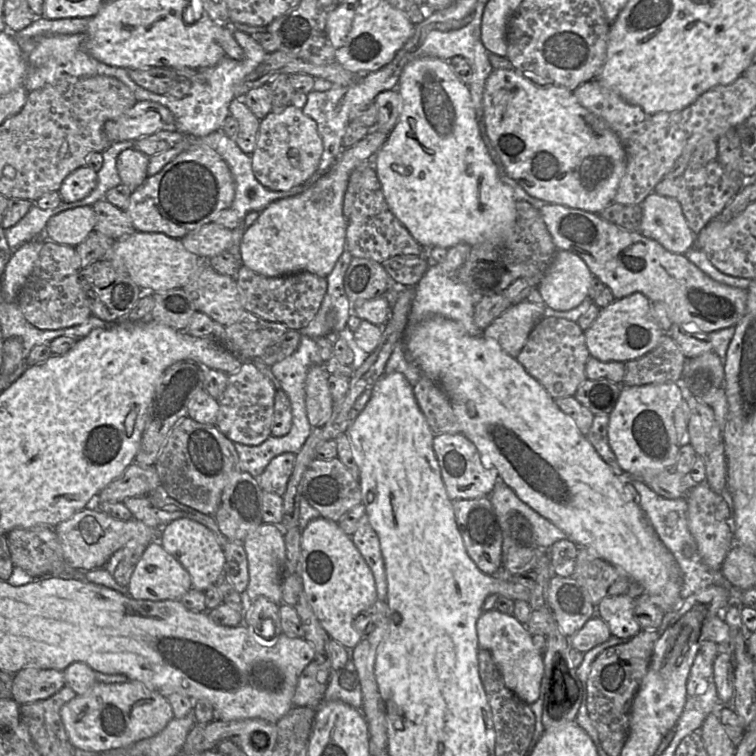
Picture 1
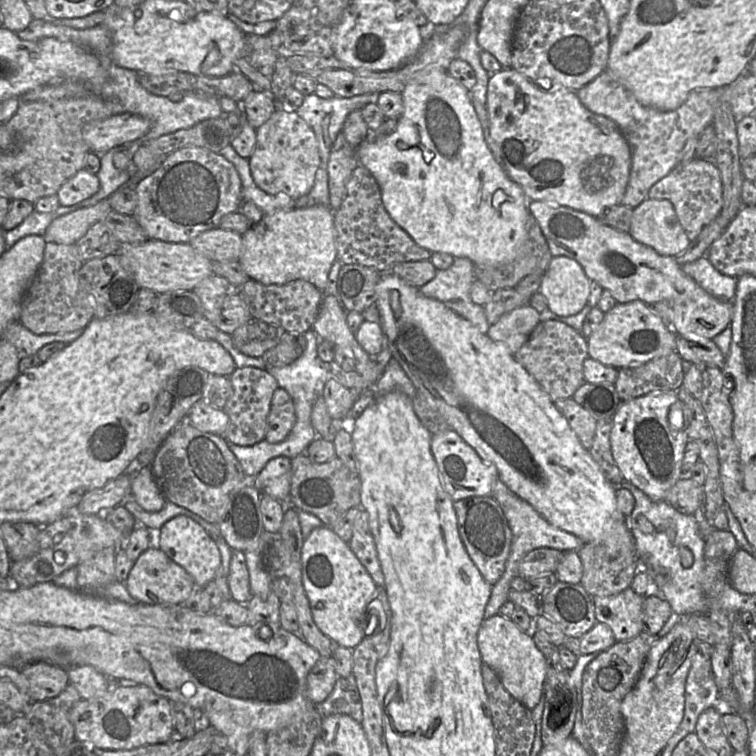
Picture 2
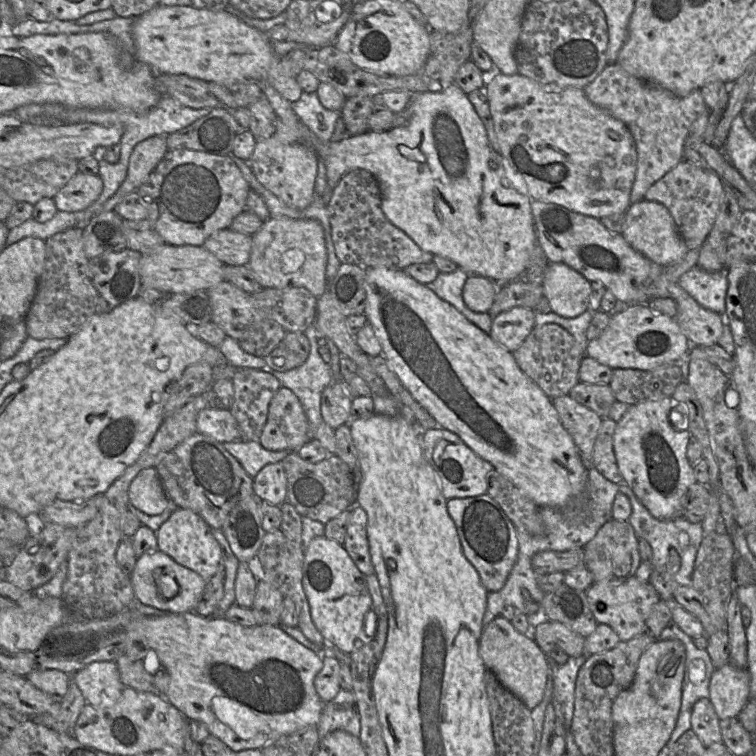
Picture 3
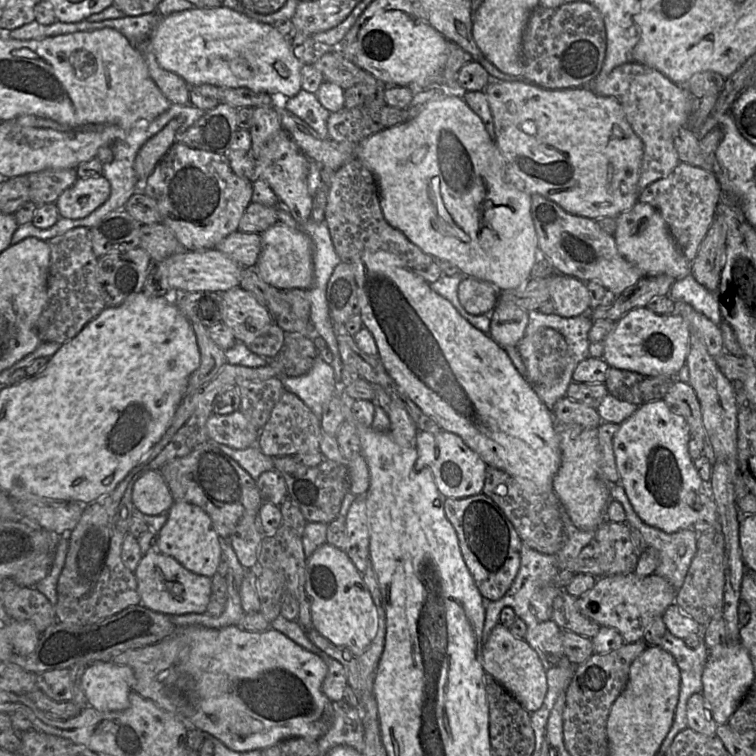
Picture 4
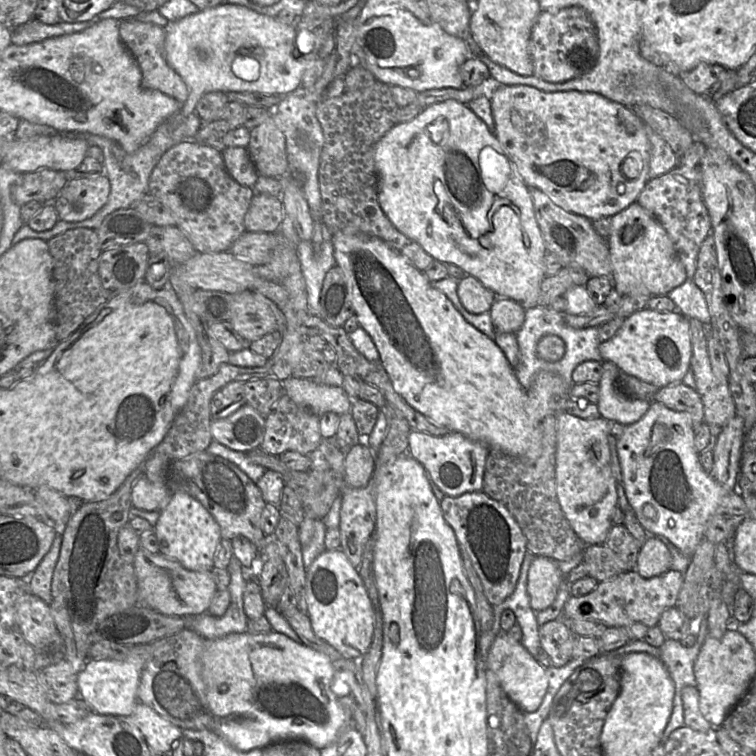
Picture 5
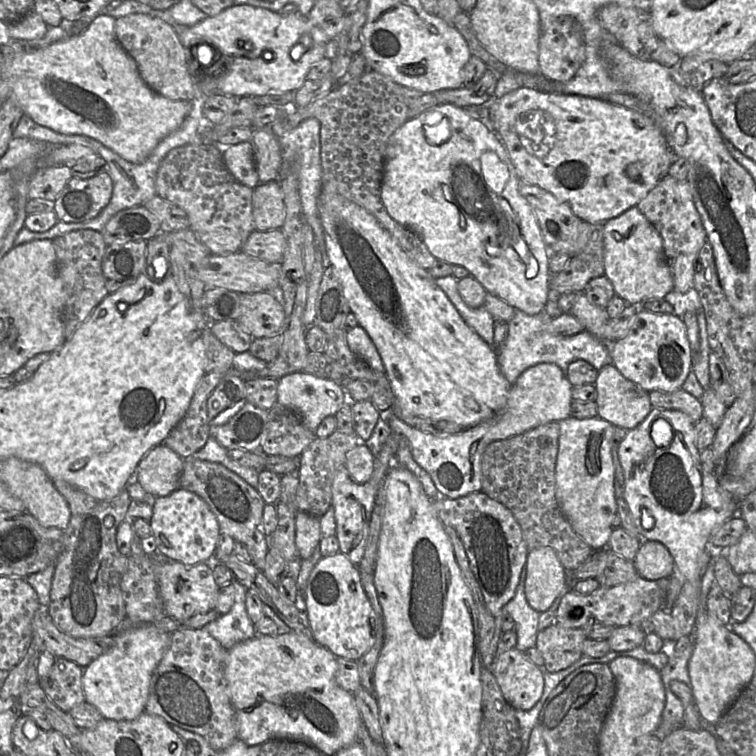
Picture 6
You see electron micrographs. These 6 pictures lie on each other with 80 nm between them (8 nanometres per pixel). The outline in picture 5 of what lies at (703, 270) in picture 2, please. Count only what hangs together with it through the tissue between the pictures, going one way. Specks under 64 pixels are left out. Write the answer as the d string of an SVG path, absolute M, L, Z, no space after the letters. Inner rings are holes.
M686 280L671 290L667 296L676 304L677 310L689 319L710 323L710 313L703 292L693 280Z

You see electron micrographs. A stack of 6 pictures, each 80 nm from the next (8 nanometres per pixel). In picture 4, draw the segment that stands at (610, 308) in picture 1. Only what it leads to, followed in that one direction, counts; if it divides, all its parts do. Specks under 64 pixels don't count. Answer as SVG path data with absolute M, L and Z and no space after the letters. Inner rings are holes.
M638 307L626 313L606 338L589 346L590 356L603 359L610 367L646 376L675 378L686 364L689 350L690 327L685 319L678 313L659 315L647 307Z

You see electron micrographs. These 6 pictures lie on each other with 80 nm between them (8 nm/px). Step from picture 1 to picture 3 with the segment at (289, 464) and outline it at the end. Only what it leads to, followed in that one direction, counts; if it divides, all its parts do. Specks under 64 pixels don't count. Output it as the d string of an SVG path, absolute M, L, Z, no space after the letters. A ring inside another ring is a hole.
M282 462L263 467L254 477L254 495L262 501L280 506L287 501L287 477Z

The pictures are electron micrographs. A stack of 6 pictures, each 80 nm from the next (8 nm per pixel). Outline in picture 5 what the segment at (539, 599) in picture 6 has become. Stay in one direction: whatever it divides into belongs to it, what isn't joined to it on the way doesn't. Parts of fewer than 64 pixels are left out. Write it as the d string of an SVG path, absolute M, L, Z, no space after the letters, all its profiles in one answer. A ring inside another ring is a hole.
M535 556L529 568L527 581L531 608L539 612L550 607L563 580L564 575L557 561L545 556Z

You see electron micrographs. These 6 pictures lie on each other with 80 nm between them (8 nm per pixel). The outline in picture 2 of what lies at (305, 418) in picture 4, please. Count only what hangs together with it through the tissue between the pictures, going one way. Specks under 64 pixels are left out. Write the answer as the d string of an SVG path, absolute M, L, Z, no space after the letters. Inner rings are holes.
M279 387L272 397L264 440L269 443L285 440L295 422L296 413L292 397L285 389Z

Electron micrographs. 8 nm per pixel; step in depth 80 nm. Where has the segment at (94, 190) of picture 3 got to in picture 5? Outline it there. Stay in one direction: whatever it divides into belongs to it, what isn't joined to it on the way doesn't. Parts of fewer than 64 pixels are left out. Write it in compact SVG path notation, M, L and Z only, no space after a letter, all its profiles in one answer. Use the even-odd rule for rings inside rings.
M105 174L97 178L70 178L53 201L58 218L80 222L92 217L106 204L110 191Z

